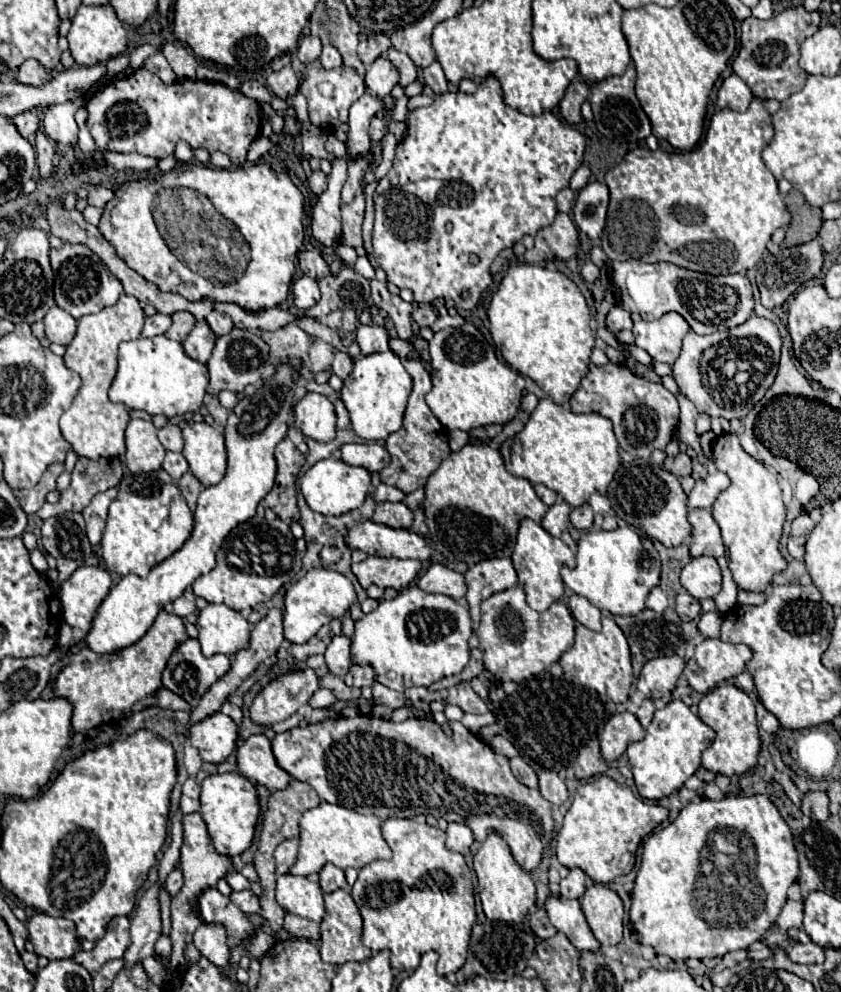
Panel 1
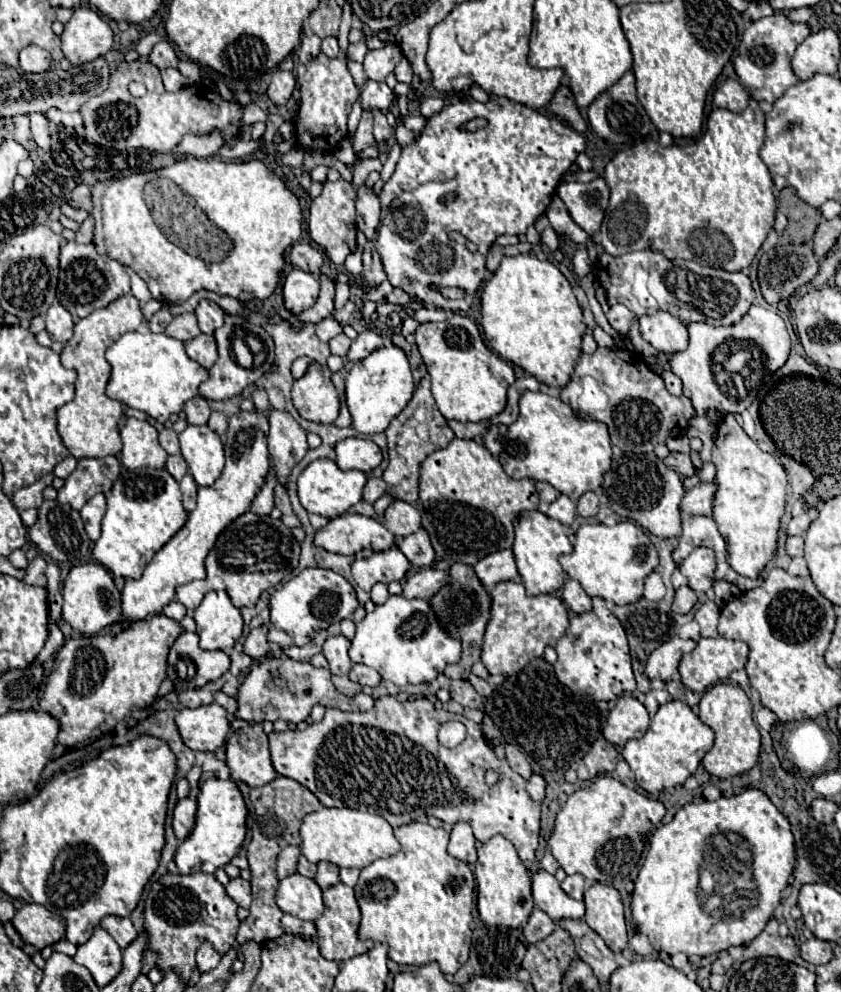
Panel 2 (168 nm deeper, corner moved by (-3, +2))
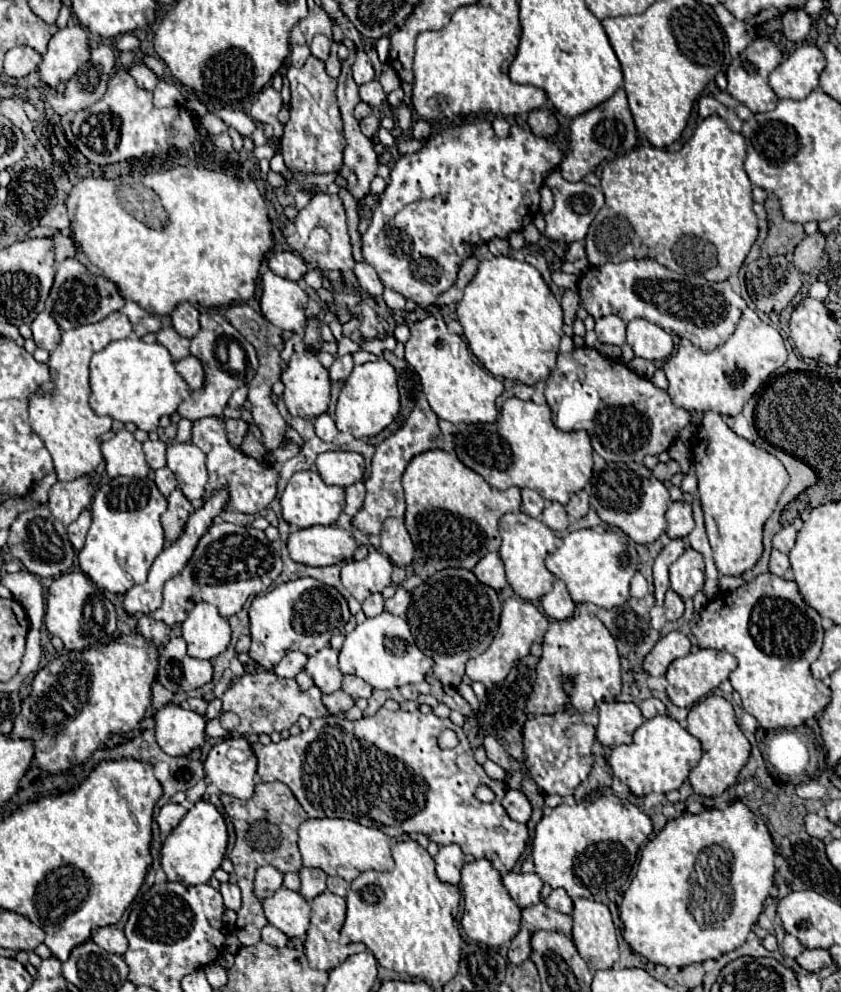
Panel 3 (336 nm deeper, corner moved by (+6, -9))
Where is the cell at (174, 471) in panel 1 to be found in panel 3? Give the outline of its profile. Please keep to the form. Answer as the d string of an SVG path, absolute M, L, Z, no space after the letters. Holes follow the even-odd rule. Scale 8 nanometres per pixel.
M160 468L160 470L156 470L154 472L154 482L156 482L156 486L160 488L160 492L168 498L170 496L170 492L176 488L176 476L174 476L174 472L170 470L170 468Z

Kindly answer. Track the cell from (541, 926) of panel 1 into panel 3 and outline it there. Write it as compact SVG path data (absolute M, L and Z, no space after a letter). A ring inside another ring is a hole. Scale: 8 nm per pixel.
M524 926L524 928L516 934L516 938L512 940L512 944L510 944L510 948L508 948L508 960L510 960L512 964L522 964L522 962L530 956L530 952L532 952L530 940L532 940L532 930Z

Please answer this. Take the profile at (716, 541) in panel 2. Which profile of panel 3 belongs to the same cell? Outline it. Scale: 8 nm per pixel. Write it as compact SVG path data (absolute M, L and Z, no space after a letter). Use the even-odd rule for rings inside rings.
M676 538L670 540L664 550L658 554L656 562L654 562L654 596L656 596L656 604L662 606L664 602L664 594L670 586L668 582L668 568L672 566L672 562L678 560L678 556L686 550L686 540L684 538Z

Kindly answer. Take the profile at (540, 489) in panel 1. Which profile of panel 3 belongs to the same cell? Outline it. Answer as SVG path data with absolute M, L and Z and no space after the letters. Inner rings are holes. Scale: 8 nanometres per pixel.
M524 488L522 490L522 510L532 518L540 518L540 514L544 510L544 498L538 492Z

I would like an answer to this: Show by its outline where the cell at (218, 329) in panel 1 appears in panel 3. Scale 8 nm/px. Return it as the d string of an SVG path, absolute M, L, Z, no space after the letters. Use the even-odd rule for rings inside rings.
M188 302L178 304L170 318L172 318L172 326L176 328L176 332L180 332L180 336L194 338L200 330L200 312Z

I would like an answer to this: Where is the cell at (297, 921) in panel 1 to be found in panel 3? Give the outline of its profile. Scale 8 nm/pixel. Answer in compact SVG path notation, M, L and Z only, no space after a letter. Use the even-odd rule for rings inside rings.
M266 924L264 930L262 930L262 942L270 944L270 946L278 946L278 948L284 948L288 944L288 936L284 932L280 932L278 928L274 928L272 924Z

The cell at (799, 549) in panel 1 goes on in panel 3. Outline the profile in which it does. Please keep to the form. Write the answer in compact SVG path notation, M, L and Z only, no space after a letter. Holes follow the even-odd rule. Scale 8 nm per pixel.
M772 550L772 556L770 556L770 572L776 574L776 576L784 576L784 572L790 568L790 560L788 560L788 554L782 554L780 550Z

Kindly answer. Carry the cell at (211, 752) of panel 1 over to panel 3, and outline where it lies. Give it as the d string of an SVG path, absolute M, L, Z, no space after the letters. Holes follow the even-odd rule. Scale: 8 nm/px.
M164 706L156 710L156 740L168 756L190 756L192 750L206 742L206 718L180 706Z

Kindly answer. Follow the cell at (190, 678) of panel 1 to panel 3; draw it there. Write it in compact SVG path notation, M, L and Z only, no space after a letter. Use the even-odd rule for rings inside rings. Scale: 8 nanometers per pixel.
M180 636L170 638L170 642L160 650L158 682L174 694L184 694L208 684L212 674L214 670L208 660L188 656L186 642Z

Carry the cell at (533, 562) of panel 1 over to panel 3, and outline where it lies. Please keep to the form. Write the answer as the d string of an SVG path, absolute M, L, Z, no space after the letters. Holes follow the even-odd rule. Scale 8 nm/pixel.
M516 512L516 514L504 514L500 518L500 536L502 536L500 556L506 566L508 584L512 586L516 596L536 604L544 594L548 594L552 590L552 584L556 580L544 566L546 556L556 550L554 532L544 522L532 518L524 512Z

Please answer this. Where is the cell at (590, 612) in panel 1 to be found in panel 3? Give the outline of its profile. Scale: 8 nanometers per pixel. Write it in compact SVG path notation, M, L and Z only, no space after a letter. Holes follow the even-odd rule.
M556 580L552 592L548 592L542 598L542 608L544 608L544 614L554 618L554 620L568 620L574 614L576 604L570 598L566 584L562 580Z

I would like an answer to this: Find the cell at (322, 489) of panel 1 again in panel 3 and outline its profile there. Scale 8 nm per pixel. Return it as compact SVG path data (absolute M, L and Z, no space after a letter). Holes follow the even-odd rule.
M304 470L304 472L296 472L296 476L292 476L292 480L288 482L286 490L280 496L280 506L282 506L282 516L290 526L310 528L316 524L322 526L336 524L340 512L344 510L344 500L346 500L344 488L324 484L324 480L316 470Z

